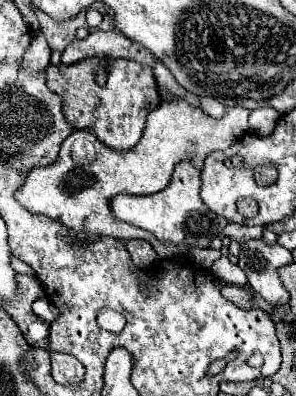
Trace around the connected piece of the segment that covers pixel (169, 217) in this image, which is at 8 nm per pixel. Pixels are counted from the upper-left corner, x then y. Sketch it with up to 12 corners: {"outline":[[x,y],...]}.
{"outline":[[186,161],[154,195],[118,195],[118,219],[176,243],[208,247],[218,215]]}

